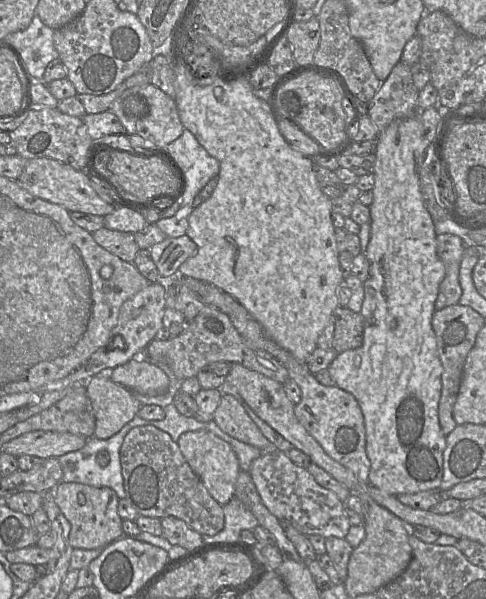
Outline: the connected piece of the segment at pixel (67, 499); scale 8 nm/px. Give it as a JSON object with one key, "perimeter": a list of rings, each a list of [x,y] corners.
{"perimeter":[[[60,482],[52,490],[56,505],[71,525],[69,543],[73,549],[105,548],[124,535],[123,520],[118,514],[119,498],[111,488]]]}

